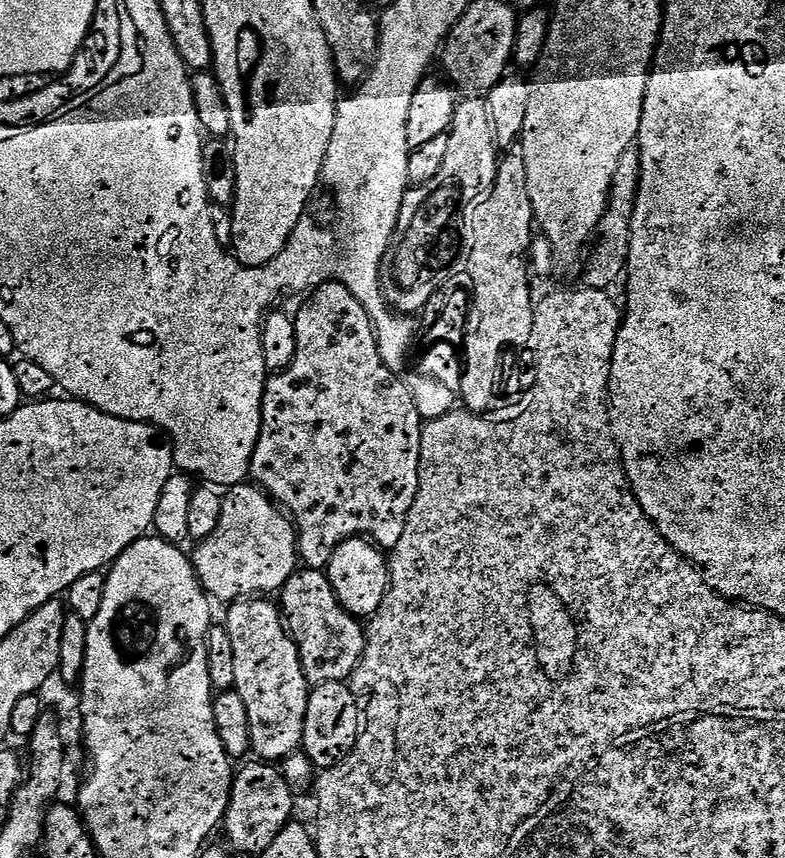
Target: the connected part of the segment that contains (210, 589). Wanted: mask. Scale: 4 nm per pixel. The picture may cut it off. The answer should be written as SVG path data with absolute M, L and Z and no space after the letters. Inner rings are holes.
M252 482L235 485L231 489L232 501L222 508L222 515L216 525L216 531L203 541L204 544L194 552L194 567L196 575L209 597L217 601L235 602L241 598L252 598L257 594L279 593L290 577L298 571L298 529L280 508L275 499L269 496L263 488Z

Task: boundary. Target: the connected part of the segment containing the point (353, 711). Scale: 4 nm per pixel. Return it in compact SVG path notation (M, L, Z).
M320 682L311 689L302 748L313 765L331 766L349 756L360 741L361 731L362 704L347 683Z

